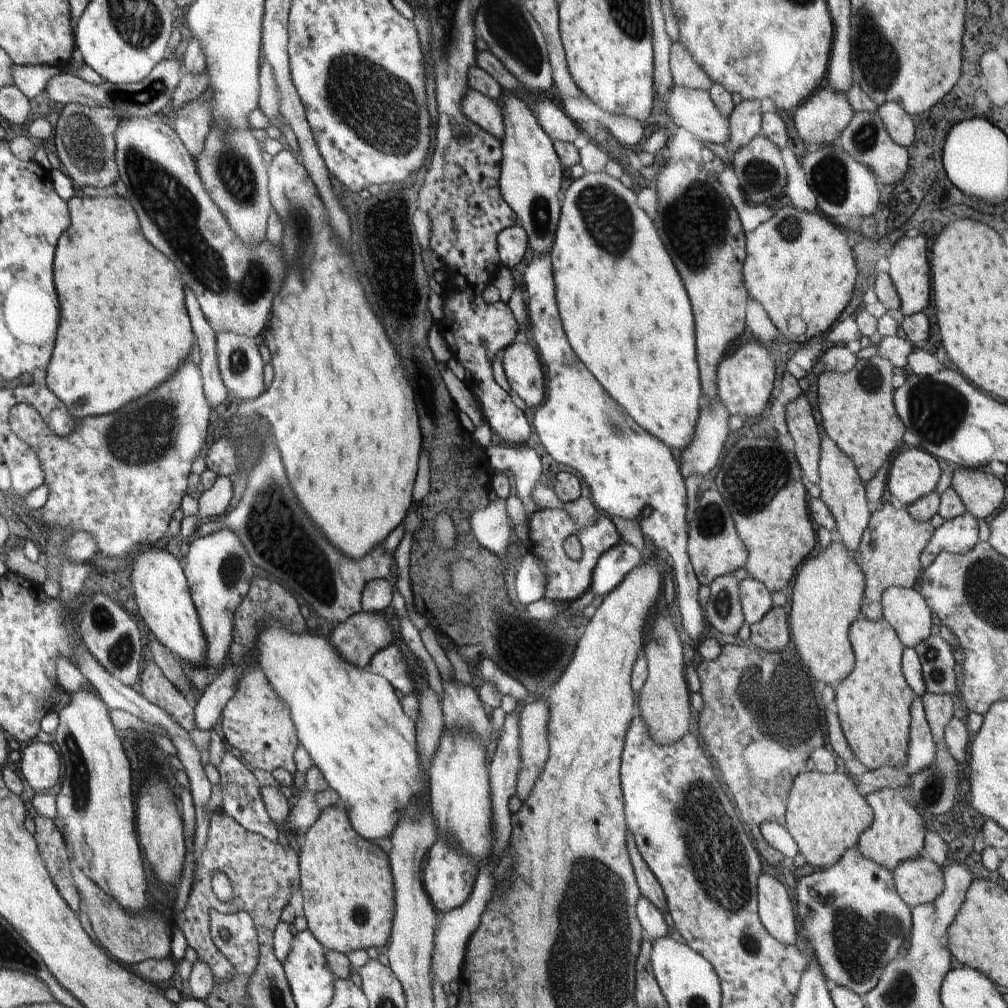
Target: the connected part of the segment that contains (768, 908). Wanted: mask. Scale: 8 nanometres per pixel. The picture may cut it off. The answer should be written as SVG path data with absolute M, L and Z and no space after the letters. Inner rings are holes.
M763 872L757 878L757 912L769 936L773 936L777 942L785 946L795 946L797 950L801 950L795 928L797 918L793 916L789 896L775 878Z

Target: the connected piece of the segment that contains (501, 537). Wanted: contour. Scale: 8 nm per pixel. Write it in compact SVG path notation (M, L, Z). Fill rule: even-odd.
M495 498L485 510L477 510L469 516L471 532L475 534L477 542L503 560L507 558L507 542L511 538L511 522L505 504L507 500Z

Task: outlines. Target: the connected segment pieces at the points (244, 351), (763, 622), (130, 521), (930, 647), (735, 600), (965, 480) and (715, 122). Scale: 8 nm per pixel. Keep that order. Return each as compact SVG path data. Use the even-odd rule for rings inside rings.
M221 332L215 336L217 342L217 364L219 364L219 376L223 380L223 386L227 388L227 396L229 402L231 400L241 400L241 402L249 402L255 400L257 396L261 396L265 390L263 386L263 362L261 356L257 352L257 342L253 338L247 336L237 336L237 334L229 334L229 332Z
M771 608L767 610L767 614L757 622L749 626L749 640L747 644L769 652L769 654L777 654L783 652L787 648L787 644L791 642L791 634L789 634L789 622L787 616L783 612L783 608Z
M189 358L165 384L109 416L77 420L75 430L65 438L53 434L35 408L27 404L13 406L7 418L9 432L33 448L45 474L45 486L49 486L49 498L39 510L41 518L37 520L55 532L69 530L71 534L93 534L97 554L105 558L131 558L141 548L159 546L165 540L163 534L171 522L171 514L179 510L179 502L187 494L191 464L199 458L211 412L213 410L205 400L199 366L193 366Z
M929 636L925 642L913 648L921 662L921 676L925 684L925 694L933 696L953 696L955 692L955 676L953 676L953 650L951 646L939 638Z
M731 576L715 578L709 584L709 600L703 608L705 620L721 634L735 636L741 628L741 600L739 600L739 582Z
M965 466L955 468L951 488L961 498L967 512L977 520L993 514L1005 496L1005 484L999 478Z
M673 86L669 98L665 100L665 110L677 128L691 132L693 138L701 144L727 144L729 120L717 112L709 92Z

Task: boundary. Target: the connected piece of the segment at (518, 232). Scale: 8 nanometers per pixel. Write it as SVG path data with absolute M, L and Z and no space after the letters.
M515 224L513 228L501 230L497 234L497 254L501 266L511 270L515 264L519 264L525 254L525 246L527 246L527 236L521 226Z

